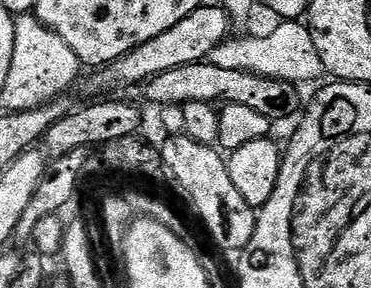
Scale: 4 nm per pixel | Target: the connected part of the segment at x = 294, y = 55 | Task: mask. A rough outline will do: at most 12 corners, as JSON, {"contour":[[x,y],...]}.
{"contour":[[307,25],[229,43],[226,64],[276,82],[325,73]]}

